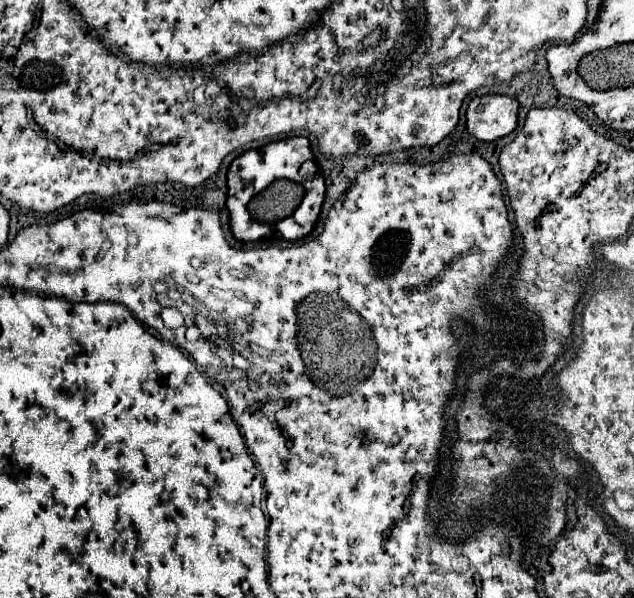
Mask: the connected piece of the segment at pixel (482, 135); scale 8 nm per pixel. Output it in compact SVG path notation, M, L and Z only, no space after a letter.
M502 94L476 96L466 110L468 132L478 140L492 142L516 128L518 120L518 102L516 98Z

